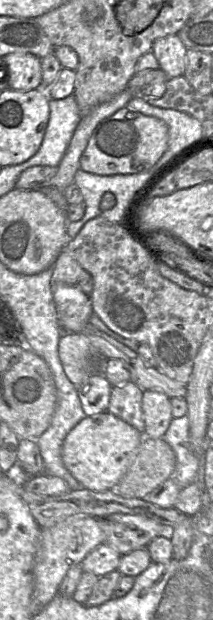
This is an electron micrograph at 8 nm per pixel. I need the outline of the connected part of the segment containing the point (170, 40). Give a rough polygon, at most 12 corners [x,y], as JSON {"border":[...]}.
{"border":[[178,34],[152,52],[169,78],[183,76],[188,48]]}

